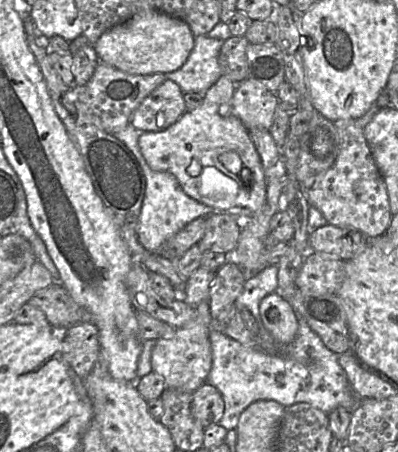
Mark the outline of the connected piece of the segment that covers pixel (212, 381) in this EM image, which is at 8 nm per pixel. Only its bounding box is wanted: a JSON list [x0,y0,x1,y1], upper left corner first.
[206,316,363,431]

